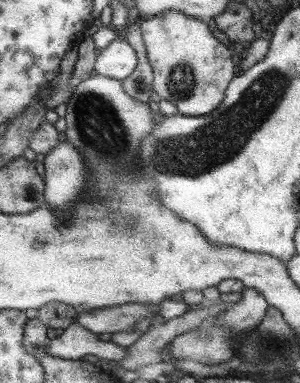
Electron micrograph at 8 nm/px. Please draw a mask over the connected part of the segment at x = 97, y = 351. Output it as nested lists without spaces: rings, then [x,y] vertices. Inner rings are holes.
[[[77,322],[70,323],[61,336],[52,339],[47,348],[51,355],[68,360],[78,360],[86,354],[93,354],[98,359],[108,362],[122,360],[125,348],[112,343],[101,341],[97,334],[90,332]]]

